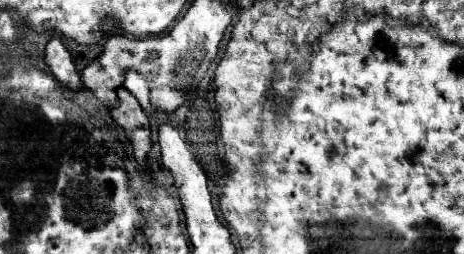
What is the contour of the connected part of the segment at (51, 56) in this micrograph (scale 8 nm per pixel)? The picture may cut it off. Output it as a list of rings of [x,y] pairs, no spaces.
[[[53,36],[53,40],[47,44],[47,50],[45,50],[45,62],[51,70],[51,74],[67,88],[71,90],[81,90],[81,80],[79,80],[79,74],[75,70],[75,64],[73,64],[73,56],[69,54],[69,50],[63,46],[61,38],[59,36]]]

